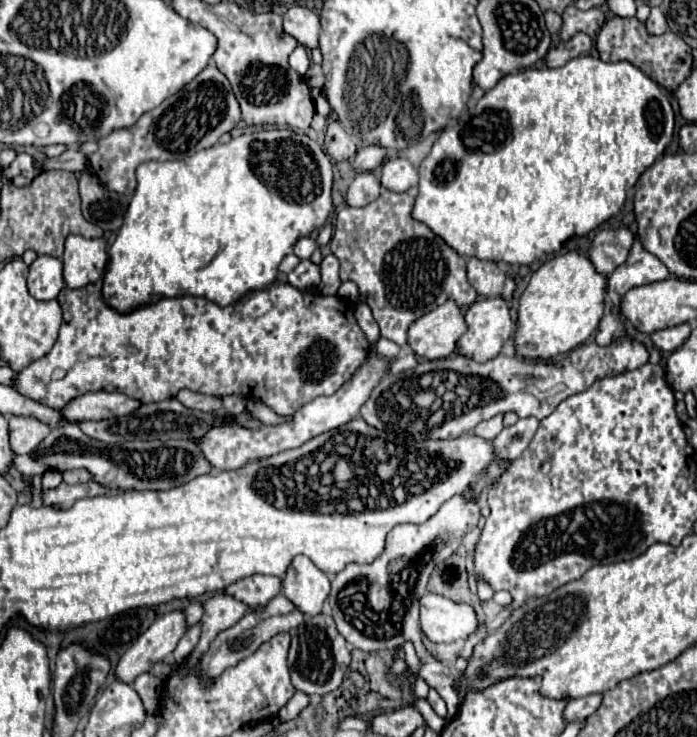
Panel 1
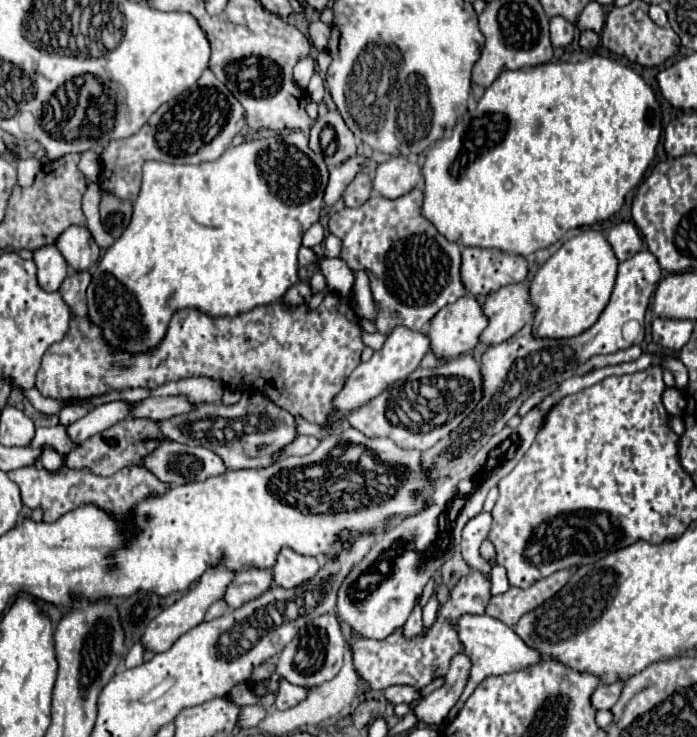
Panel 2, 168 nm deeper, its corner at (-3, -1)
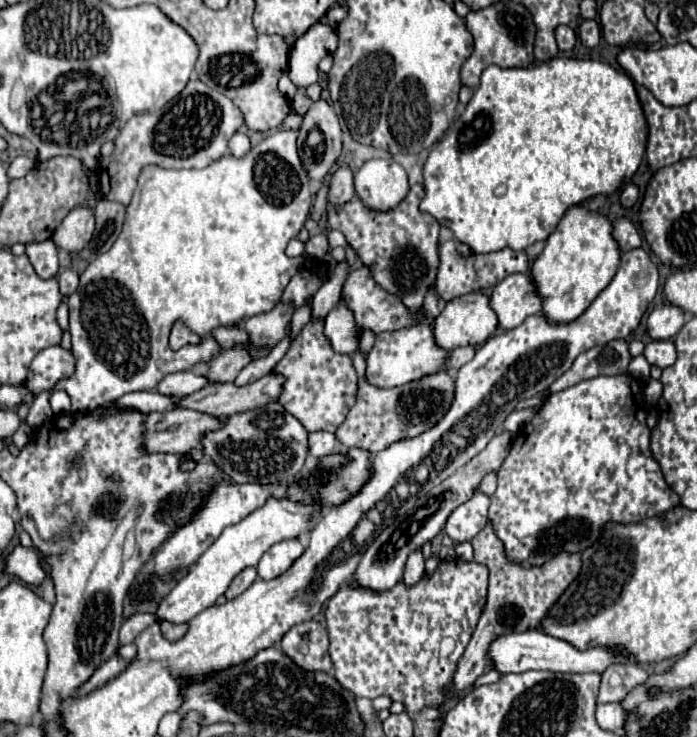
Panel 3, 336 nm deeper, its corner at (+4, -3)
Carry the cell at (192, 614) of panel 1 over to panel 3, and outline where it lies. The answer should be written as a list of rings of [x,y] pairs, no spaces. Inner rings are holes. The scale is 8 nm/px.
[[[247,567],[247,569],[243,569],[243,571],[233,579],[233,583],[229,585],[225,597],[231,601],[233,597],[241,595],[241,593],[243,593],[255,579],[257,579],[257,569],[255,569],[255,567]]]

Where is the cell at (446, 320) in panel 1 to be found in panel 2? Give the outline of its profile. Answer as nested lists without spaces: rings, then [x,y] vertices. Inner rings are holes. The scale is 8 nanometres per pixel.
[[[474,295],[460,297],[456,303],[442,307],[430,321],[428,337],[432,343],[432,351],[442,359],[456,359],[480,343],[480,333],[486,329],[486,325],[488,325],[488,317],[484,315],[482,305],[476,301],[476,297]]]

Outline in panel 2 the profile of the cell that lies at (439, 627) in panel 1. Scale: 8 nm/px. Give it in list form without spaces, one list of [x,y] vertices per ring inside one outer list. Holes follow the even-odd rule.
[[[462,615],[460,621],[458,621],[458,635],[460,635],[460,641],[464,643],[464,649],[466,649],[464,653],[466,653],[466,655],[470,657],[470,661],[472,661],[472,671],[470,671],[470,679],[468,679],[466,689],[462,691],[460,699],[456,701],[456,705],[450,709],[446,721],[454,719],[454,717],[460,713],[462,705],[466,703],[466,699],[472,695],[472,691],[478,687],[478,683],[484,681],[486,677],[490,677],[490,675],[504,675],[504,673],[512,673],[512,671],[520,671],[520,669],[524,669],[524,667],[530,667],[530,665],[536,665],[536,663],[542,663],[544,659],[548,659],[548,657],[540,655],[534,647],[528,647],[528,645],[514,633],[512,627],[504,625],[504,623],[498,621],[498,619],[492,619],[492,617],[488,617],[488,615]]]

